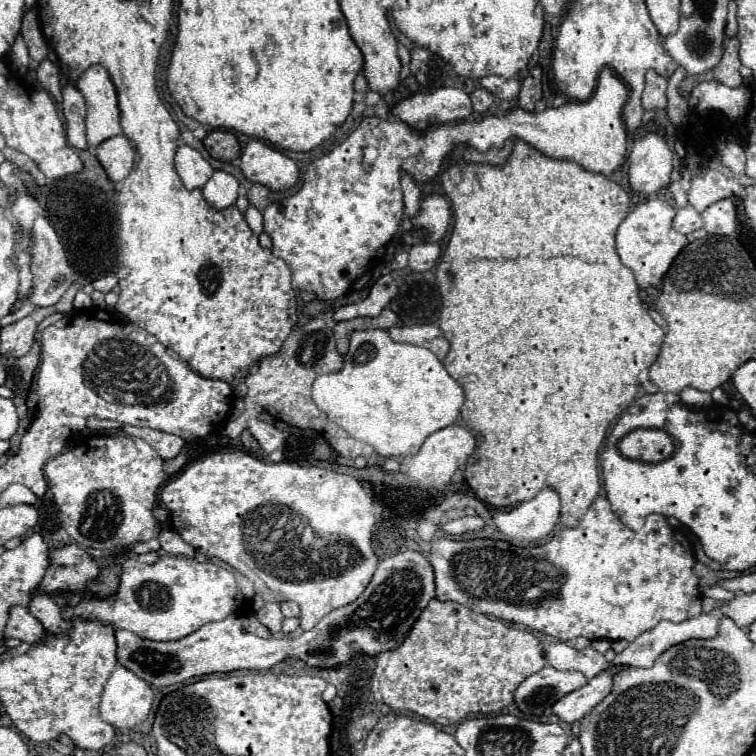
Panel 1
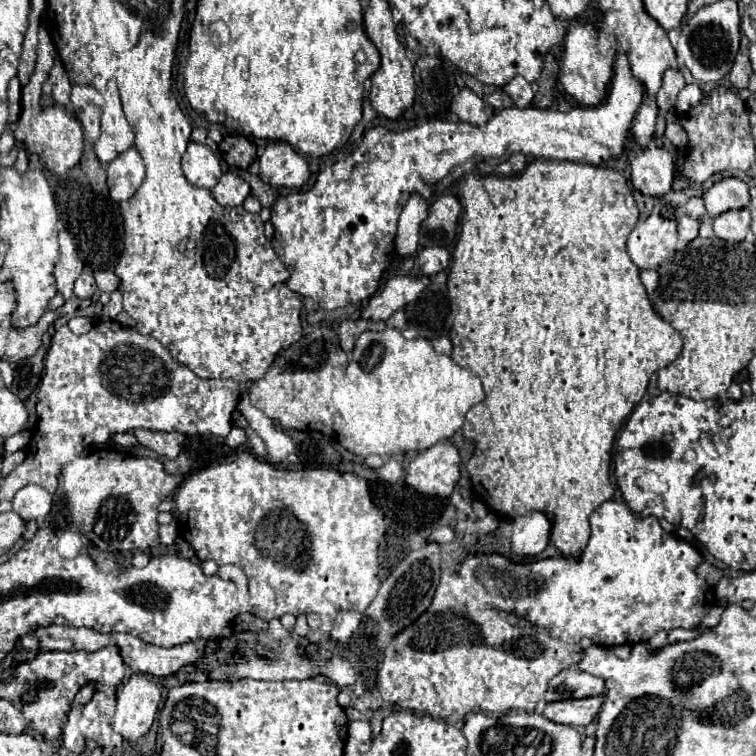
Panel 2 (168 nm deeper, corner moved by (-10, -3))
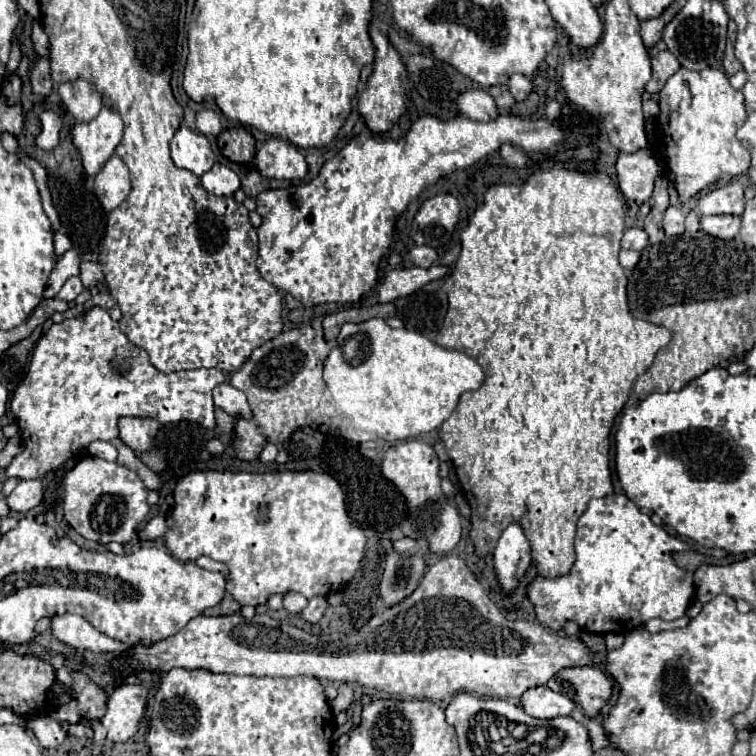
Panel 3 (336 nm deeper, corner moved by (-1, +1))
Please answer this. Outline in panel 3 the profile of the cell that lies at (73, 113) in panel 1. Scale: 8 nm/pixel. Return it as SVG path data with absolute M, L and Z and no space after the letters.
M76 78L72 82L60 84L58 94L60 94L64 108L78 122L88 122L88 120L96 118L102 108L102 98L98 96L96 88L84 78Z

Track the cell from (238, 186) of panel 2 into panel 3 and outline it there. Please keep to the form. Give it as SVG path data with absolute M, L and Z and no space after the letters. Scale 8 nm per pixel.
M216 162L206 174L202 174L202 186L214 196L232 196L240 188L240 178L228 166Z

